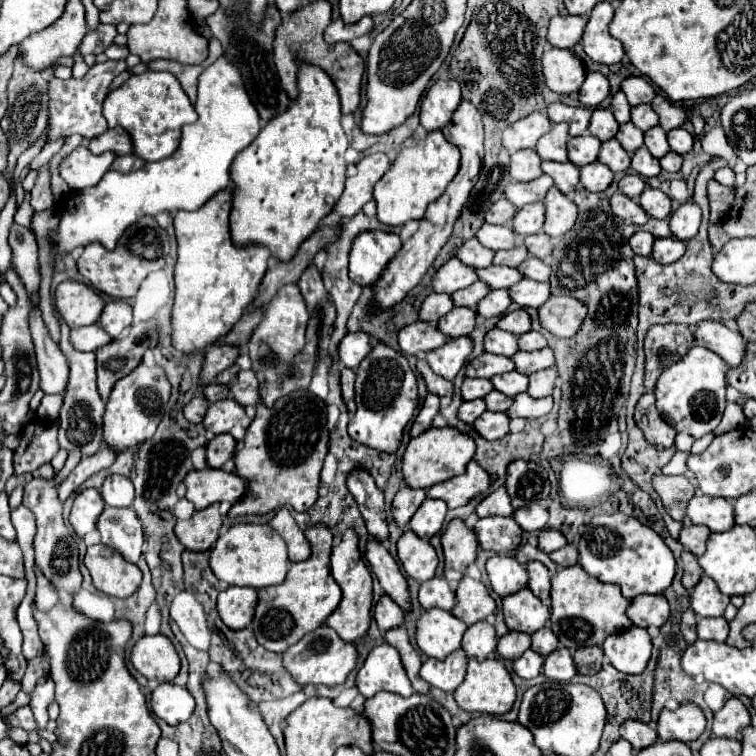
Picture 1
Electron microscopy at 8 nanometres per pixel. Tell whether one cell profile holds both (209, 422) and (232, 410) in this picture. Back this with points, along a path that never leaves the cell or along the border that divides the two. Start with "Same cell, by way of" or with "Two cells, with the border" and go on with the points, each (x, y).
Same cell, by way of (209, 421), (222, 416)

